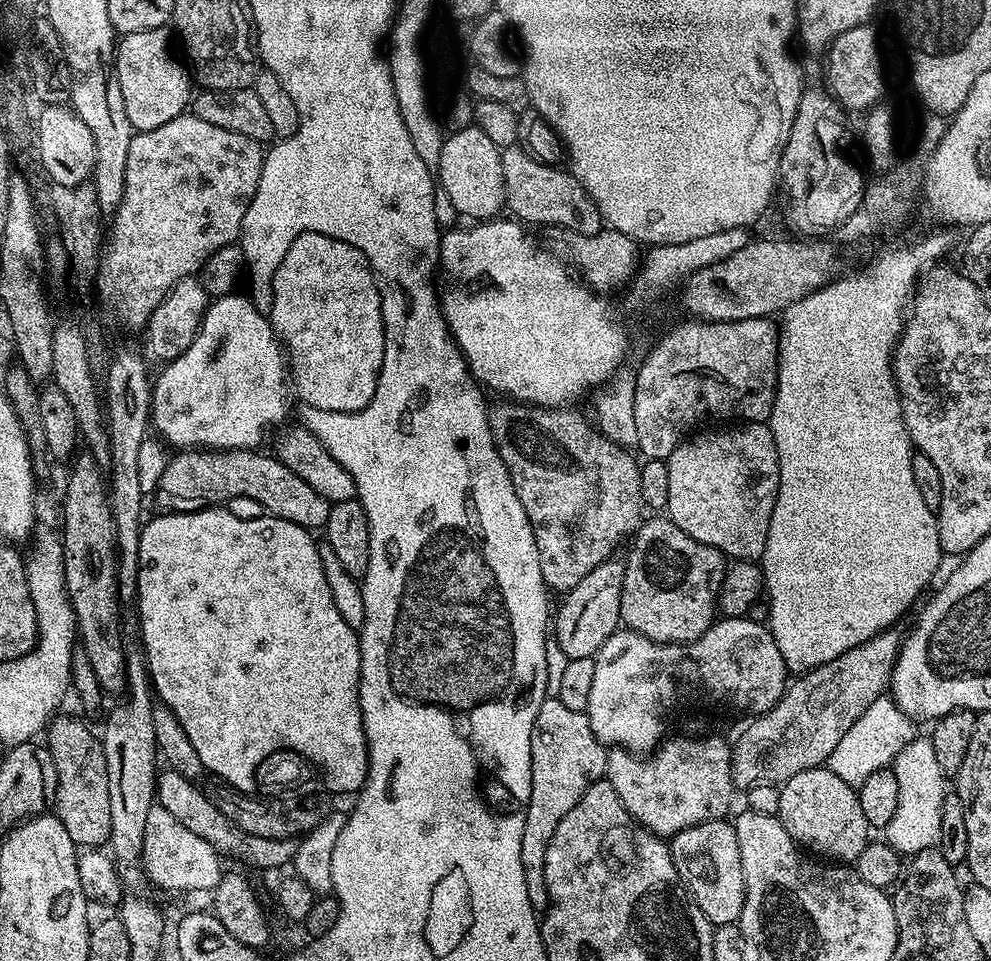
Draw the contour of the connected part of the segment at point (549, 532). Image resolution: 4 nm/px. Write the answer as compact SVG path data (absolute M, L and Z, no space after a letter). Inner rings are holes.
M523 402L507 403L491 409L492 437L514 482L514 490L532 523L544 583L553 593L563 594L578 586L578 582L582 582L582 578L586 578L594 566L602 566L602 562L613 559L615 552L612 551L640 527L641 465L629 449L612 443L593 427L590 420L588 425L587 418L580 412Z

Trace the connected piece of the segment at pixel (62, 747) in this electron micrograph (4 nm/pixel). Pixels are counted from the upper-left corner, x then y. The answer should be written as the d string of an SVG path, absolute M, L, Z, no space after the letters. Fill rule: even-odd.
M62 715L52 716L46 727L46 747L56 771L54 815L62 822L62 826L66 826L66 834L70 834L76 845L84 850L96 850L110 841L110 786L106 778L106 754L97 733L92 733L78 717Z

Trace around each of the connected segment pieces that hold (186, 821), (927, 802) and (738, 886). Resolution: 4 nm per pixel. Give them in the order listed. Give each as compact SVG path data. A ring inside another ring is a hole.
M165 767L156 774L155 803L160 804L174 817L186 830L192 831L197 838L202 838L209 846L219 852L221 857L233 856L244 864L253 864L256 868L280 868L283 864L291 865L295 858L297 841L292 838L271 840L261 836L249 836L242 831L234 821L226 818L222 810L218 810L213 797L208 796L199 788L196 780L187 780L178 770Z
M931 739L911 740L896 755L890 767L894 778L898 778L898 810L894 810L894 818L890 818L886 829L887 844L901 854L915 854L937 847L942 830L942 802L946 791L946 777L942 766L938 766Z
M727 819L702 822L698 826L690 826L677 836L671 837L670 847L672 861L678 870L680 880L688 887L688 894L706 914L712 925L737 923L744 905L744 871L742 870L742 854L738 850L738 834L735 827Z

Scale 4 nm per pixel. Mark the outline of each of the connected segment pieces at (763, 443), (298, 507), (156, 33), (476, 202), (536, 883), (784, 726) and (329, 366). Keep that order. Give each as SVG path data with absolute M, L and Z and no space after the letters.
M740 422L735 426L737 428L716 426L713 432L697 431L671 452L667 458L669 500L666 516L676 523L678 530L690 534L690 538L706 546L714 546L725 557L756 562L764 555L766 534L770 530L770 514L774 514L774 502L778 498L778 450L774 446L774 434L767 423Z
M230 448L227 450L180 450L177 451L175 453L176 457L173 458L172 461L169 462L168 465L165 466L164 469L161 470L160 472L160 493L157 494L156 496L156 500L158 503L161 504L162 507L161 509L164 510L175 510L178 512L186 512L189 511L190 506L216 506L219 505L221 502L228 502L228 501L224 501L224 500L253 500L254 503L256 504L261 504L263 509L263 511L265 513L267 513L267 515L269 516L277 516L278 518L282 518L283 520L285 520L286 522L294 522L295 524L297 524L298 526L302 526L303 528L307 528L309 530L320 530L323 529L324 527L324 523L326 522L326 518L330 518L330 510L332 509L332 505L329 504L328 500L326 498L322 498L322 494L318 494L318 490L314 490L314 486L310 486L308 483L306 482L302 482L302 478L298 478L298 474L294 474L294 470L290 470L289 468L287 468L287 466L282 463L282 461L276 459L275 455L269 454L268 456L266 453L264 453L264 450L253 450L250 448Z
M167 27L154 30L142 30L141 32L125 32L119 37L116 50L116 73L118 82L122 85L122 100L126 102L126 114L130 117L130 126L136 132L146 130L158 130L158 126L166 126L174 118L185 115L187 106L194 96L194 80L189 69L184 68L172 57L168 49Z
M475 126L452 132L449 137L444 140L444 145L440 151L439 191L447 194L450 202L454 202L456 213L461 217L469 216L469 221L483 222L499 217L506 208L506 182L502 178L501 148L494 146L494 142L490 142L490 138L486 138L486 134L482 134L482 130Z
M545 698L542 706L538 710L538 718L534 718L534 730L530 734L530 802L526 806L526 822L522 826L522 874L526 878L526 895L530 897L530 906L537 914L543 914L548 911L548 887L546 886L546 846L550 846L550 838L554 838L554 830L558 830L558 822L562 822L562 818L566 818L566 813L578 803L578 798L582 798L582 794L586 794L586 790L590 790L590 786L594 782L605 779L604 771L606 770L606 762L608 761L609 749L594 734L594 730L590 730L590 722L588 721L587 712L579 712L578 710L570 710L566 706L562 706L559 698Z
M896 630L880 632L874 638L846 650L838 658L826 662L809 672L797 675L785 687L782 698L768 712L761 712L744 728L744 733L732 744L732 782L737 789L747 790L754 784L785 784L794 774L827 765L834 746L842 742L846 730L866 714L875 700L885 695L892 679L896 659L900 657L901 633Z
M316 231L303 232L288 246L286 257L283 258L278 270L275 271L272 289L274 290L274 302L268 317L272 328L287 352L292 388L302 400L300 402L307 407L326 410L330 413L350 413L364 409L377 390L377 378L381 372L382 357L385 354L384 315L381 312L381 296L366 256L353 244L346 243L345 240L330 238L328 235L318 234Z

